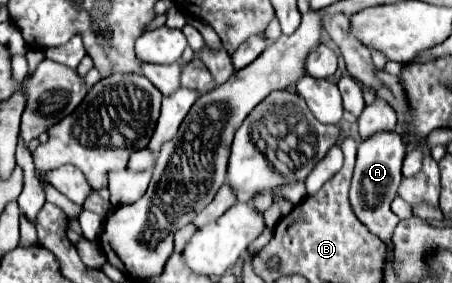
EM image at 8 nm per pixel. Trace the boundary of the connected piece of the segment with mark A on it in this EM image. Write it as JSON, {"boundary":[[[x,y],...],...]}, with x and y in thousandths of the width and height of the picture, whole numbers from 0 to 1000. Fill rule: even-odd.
{"boundary":[[[838,466],[816,495],[803,495],[790,530],[790,580],[781,608],[781,643],[772,671],[772,707],[785,763],[847,855],[865,862],[865,827],[883,770],[865,749],[865,714],[878,693],[878,657],[892,629],[887,572],[900,544],[900,509],[878,466]]]}

